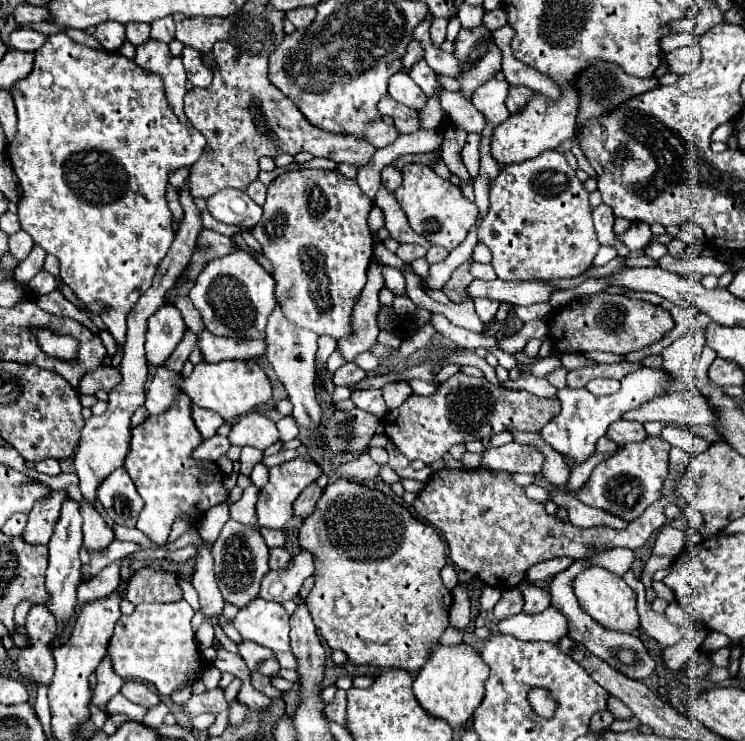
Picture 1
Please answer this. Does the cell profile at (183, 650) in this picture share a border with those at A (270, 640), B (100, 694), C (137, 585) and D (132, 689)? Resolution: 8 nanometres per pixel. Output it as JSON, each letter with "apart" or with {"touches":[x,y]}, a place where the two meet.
{"A":"apart","B":{"touches":[113,669]},"C":{"touches":[158,602]},"D":{"touches":[147,683]}}

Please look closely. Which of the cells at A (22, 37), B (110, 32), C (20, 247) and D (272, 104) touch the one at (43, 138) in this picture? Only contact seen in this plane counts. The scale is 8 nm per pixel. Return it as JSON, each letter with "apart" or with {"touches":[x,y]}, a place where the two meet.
{"A":{"touches":[42,44]},"B":{"touches":[109,51]},"C":{"touches":[28,235]},"D":{"touches":[204,146]}}

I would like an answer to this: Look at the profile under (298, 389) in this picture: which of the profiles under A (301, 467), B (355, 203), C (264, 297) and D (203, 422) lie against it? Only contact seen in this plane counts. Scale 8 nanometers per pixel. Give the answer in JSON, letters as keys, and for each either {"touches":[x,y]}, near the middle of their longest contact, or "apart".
{"A":"apart","B":{"touches":[292,320]},"C":{"touches":[268,317]},"D":"apart"}

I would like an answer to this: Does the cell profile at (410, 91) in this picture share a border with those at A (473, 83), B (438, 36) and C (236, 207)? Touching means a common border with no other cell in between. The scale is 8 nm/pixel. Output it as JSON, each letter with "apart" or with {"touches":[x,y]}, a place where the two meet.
{"A":"apart","B":"apart","C":"apart"}

